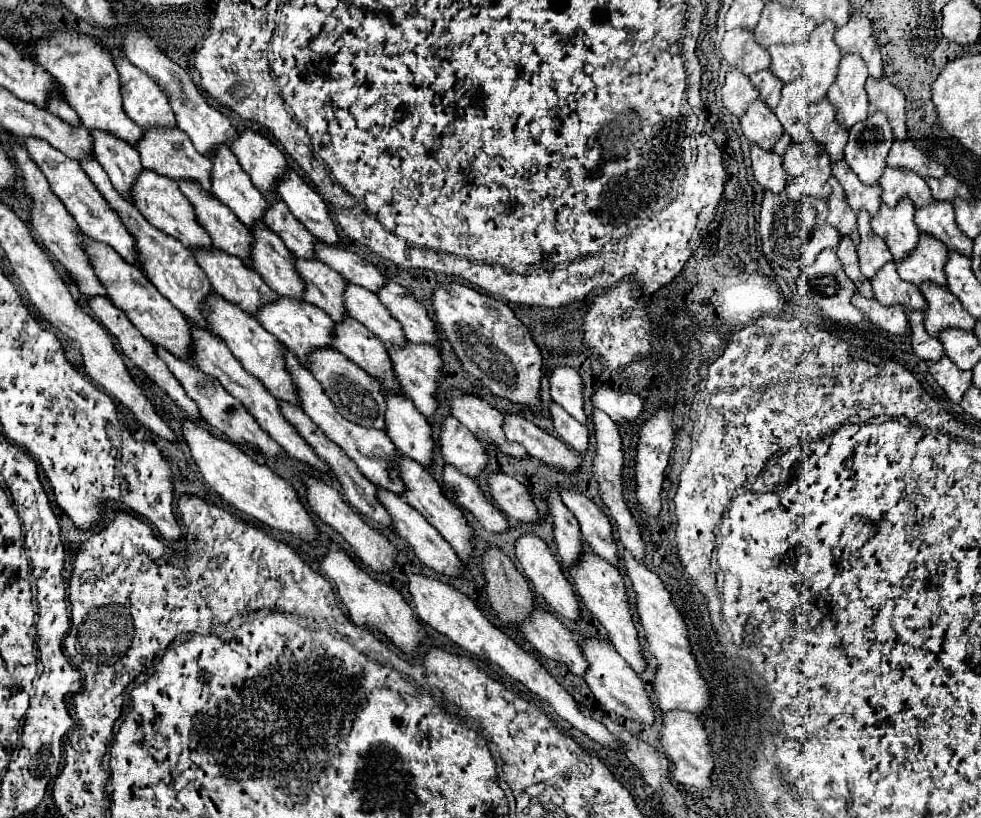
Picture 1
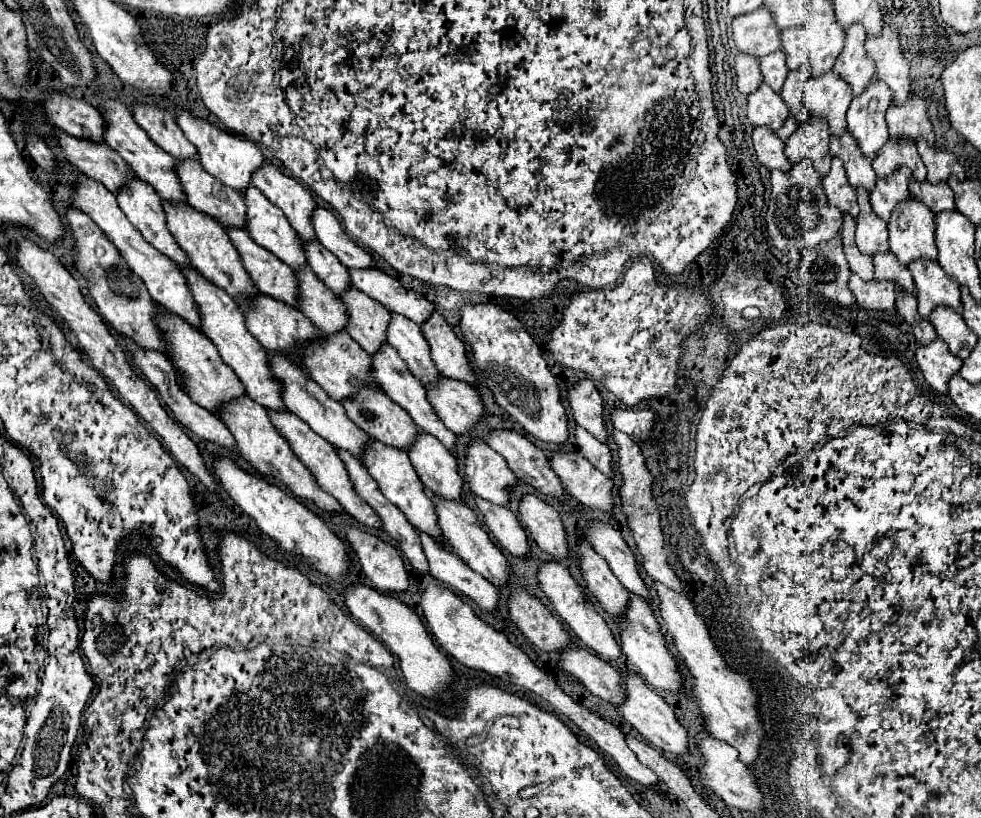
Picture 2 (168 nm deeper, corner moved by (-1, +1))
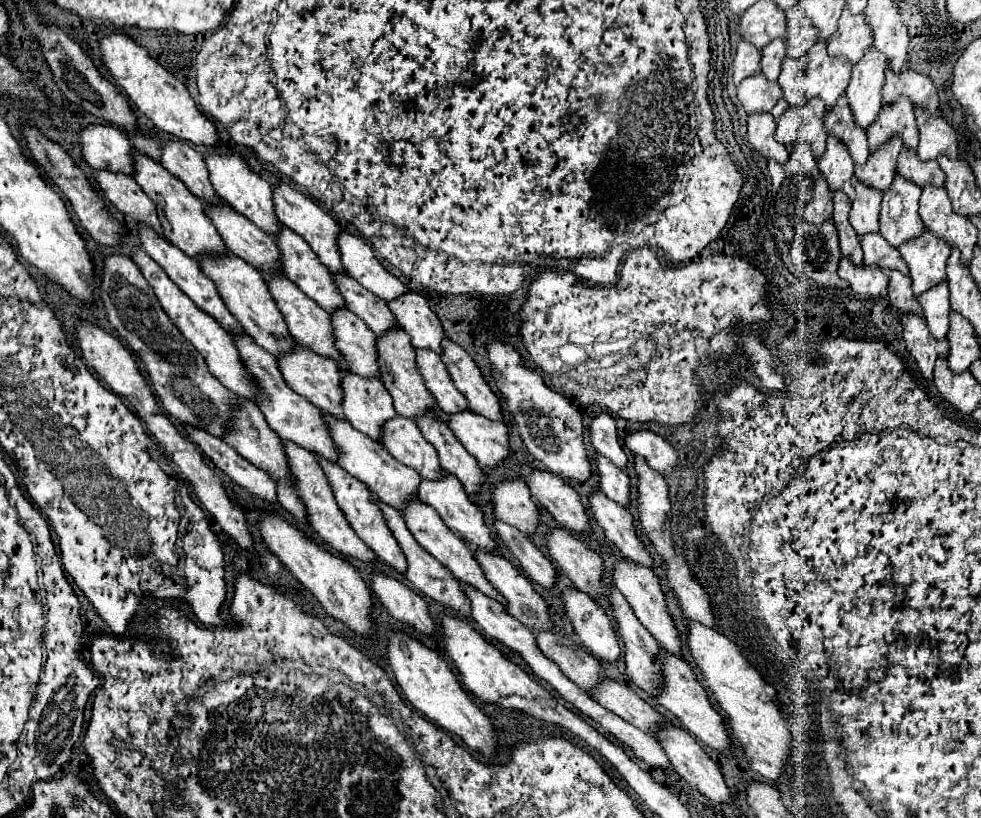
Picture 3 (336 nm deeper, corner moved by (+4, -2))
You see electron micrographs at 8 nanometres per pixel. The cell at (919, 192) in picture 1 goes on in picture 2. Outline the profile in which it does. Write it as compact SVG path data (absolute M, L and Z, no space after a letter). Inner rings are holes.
M888 139L888 145L884 145L878 153L876 159L872 161L872 167L878 177L888 177L892 175L900 165L906 165L912 169L914 177L918 181L926 179L926 167L916 151L916 143L904 143L904 139Z

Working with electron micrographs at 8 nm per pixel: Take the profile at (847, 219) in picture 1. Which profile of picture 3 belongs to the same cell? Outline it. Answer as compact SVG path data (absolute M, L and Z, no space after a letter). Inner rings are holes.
M827 138L827 150L823 154L823 158L819 158L817 162L821 174L825 176L829 190L837 192L845 192L847 198L853 202L855 200L855 190L851 186L851 178L853 178L853 170L855 164L851 162L851 156L847 154L847 150L843 150L843 146L839 146L837 138Z

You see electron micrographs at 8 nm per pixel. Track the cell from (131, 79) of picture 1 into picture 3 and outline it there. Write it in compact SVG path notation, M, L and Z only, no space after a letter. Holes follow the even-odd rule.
M169 140L165 146L161 146L159 162L173 176L177 176L189 188L189 192L203 200L219 202L219 196L215 196L215 190L209 182L203 154L189 146L185 140Z

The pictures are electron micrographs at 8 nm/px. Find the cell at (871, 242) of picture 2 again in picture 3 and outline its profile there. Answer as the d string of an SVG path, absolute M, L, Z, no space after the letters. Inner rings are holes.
M853 182L857 198L853 202L849 222L855 228L857 236L873 234L879 230L879 212L881 212L881 194L877 190L867 190L861 182Z

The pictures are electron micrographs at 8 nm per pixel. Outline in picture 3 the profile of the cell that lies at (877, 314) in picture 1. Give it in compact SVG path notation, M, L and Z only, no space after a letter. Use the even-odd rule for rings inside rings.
M841 258L841 262L839 262L839 276L851 284L855 294L869 296L869 298L881 296L889 286L889 276L883 270L879 270L875 266L857 268L857 266L853 266L853 262L849 262L845 258Z

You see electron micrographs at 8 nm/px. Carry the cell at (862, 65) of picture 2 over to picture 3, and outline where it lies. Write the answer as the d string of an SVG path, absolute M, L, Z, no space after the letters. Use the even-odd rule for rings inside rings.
M843 8L839 28L827 42L829 56L845 58L849 60L851 66L855 66L869 48L871 48L871 30L867 30L865 16L851 14L847 8Z

